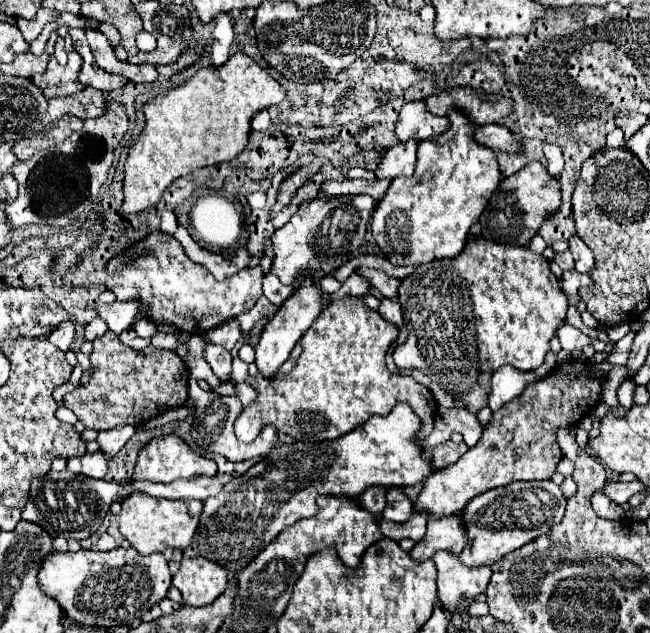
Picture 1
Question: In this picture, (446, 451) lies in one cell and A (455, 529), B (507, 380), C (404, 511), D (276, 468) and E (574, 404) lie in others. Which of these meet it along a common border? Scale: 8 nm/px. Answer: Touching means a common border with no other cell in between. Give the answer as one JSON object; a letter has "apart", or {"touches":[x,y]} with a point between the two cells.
{"A":"apart","B":"apart","C":"apart","D":{"touches":[430,463]},"E":{"touches":[451,464]}}

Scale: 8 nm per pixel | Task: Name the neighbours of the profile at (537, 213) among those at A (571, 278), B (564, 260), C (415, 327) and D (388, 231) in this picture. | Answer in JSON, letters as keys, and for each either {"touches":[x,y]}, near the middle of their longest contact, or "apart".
{"A":"apart","B":"apart","C":{"touches":[502,243]},"D":{"touches":[488,200]}}

